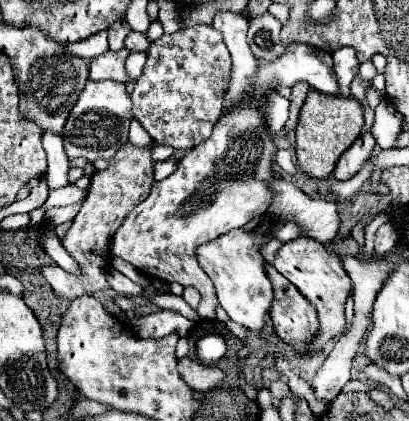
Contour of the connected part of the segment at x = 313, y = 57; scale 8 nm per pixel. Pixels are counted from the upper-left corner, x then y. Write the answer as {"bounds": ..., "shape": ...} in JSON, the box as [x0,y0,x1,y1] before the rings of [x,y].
{"bounds":[256,42,340,96],"shape":[[[294,42],[290,44],[290,48],[282,54],[282,58],[274,60],[274,62],[266,62],[260,60],[258,64],[258,76],[256,76],[256,96],[264,96],[268,90],[274,90],[274,80],[278,80],[284,86],[292,86],[298,81],[307,82],[310,87],[324,92],[324,94],[340,94],[340,88],[336,84],[336,76],[334,76],[334,68],[332,68],[332,56],[330,52],[322,52],[318,48],[312,48],[308,44],[300,44]]]}

